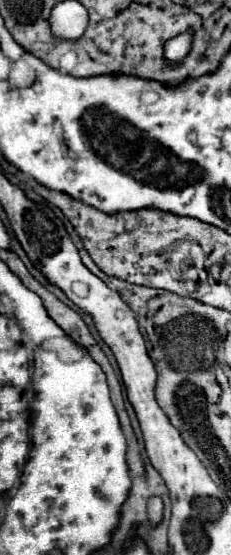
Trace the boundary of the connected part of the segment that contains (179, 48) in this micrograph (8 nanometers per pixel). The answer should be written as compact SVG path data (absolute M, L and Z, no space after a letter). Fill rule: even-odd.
M189 28L187 32L169 38L165 43L164 58L169 60L171 66L181 64L183 58L187 58L187 52L191 52L191 44L193 42L193 30Z

